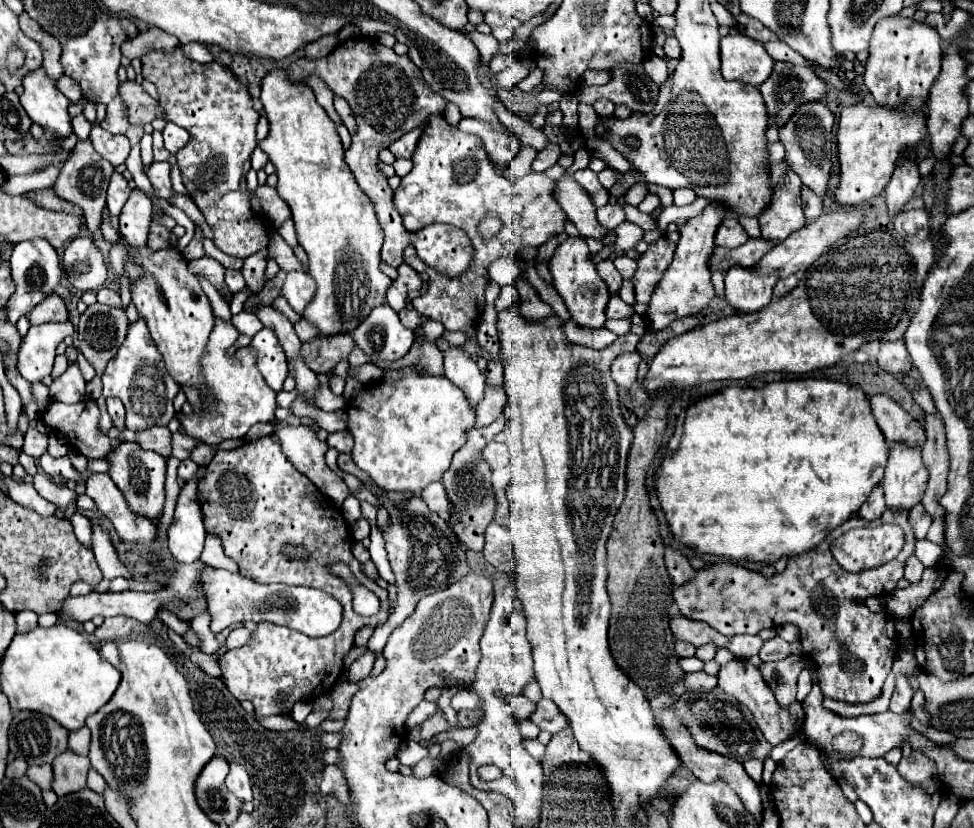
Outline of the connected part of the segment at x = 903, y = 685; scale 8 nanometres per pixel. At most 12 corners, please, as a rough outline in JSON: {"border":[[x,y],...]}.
{"border":[[896,675],[892,713],[904,713],[910,707],[914,691],[908,677]]}

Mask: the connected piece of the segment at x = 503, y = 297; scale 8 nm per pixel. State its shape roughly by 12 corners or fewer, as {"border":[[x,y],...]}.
{"border":[[514,285],[502,287],[494,307],[504,311],[520,299]]}

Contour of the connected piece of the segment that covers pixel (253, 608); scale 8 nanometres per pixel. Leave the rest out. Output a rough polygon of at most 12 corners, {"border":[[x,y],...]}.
{"border":[[202,565],[212,631],[240,621],[334,633],[342,605],[312,587]]}

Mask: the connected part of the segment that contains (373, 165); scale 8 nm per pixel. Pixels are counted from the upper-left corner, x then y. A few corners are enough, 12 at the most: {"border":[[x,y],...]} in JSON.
{"border":[[370,37],[288,67],[314,73],[350,103],[358,133],[346,151],[398,267],[404,229],[378,153],[444,113],[408,55]]}

